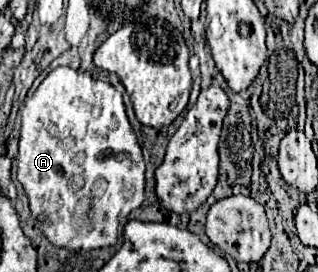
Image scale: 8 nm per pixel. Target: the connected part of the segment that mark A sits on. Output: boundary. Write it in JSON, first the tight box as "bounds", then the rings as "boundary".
{"bounds":[18,68,144,250],"boundary":[[[72,68],[52,70],[22,108],[18,182],[30,200],[32,218],[44,236],[58,248],[94,250],[114,246],[118,226],[144,202],[144,158],[128,122],[122,94],[108,82]]]}

